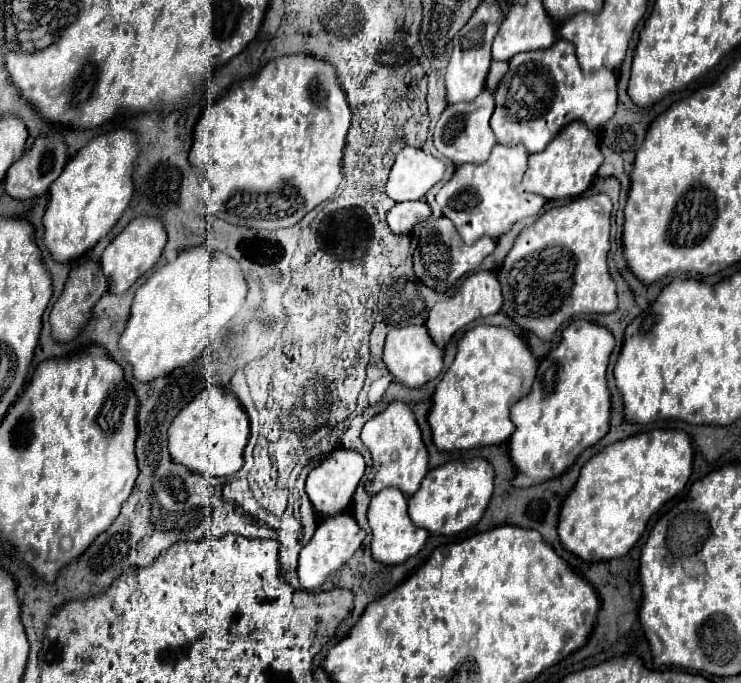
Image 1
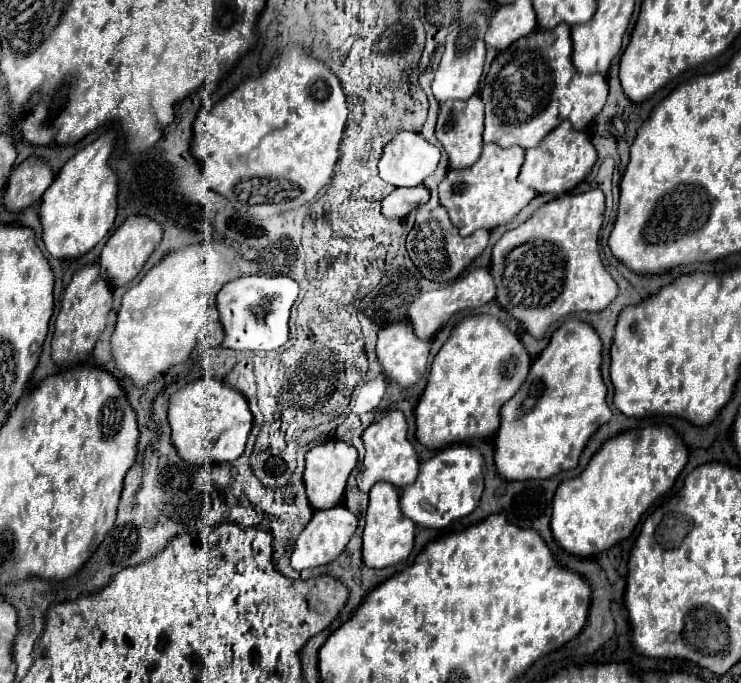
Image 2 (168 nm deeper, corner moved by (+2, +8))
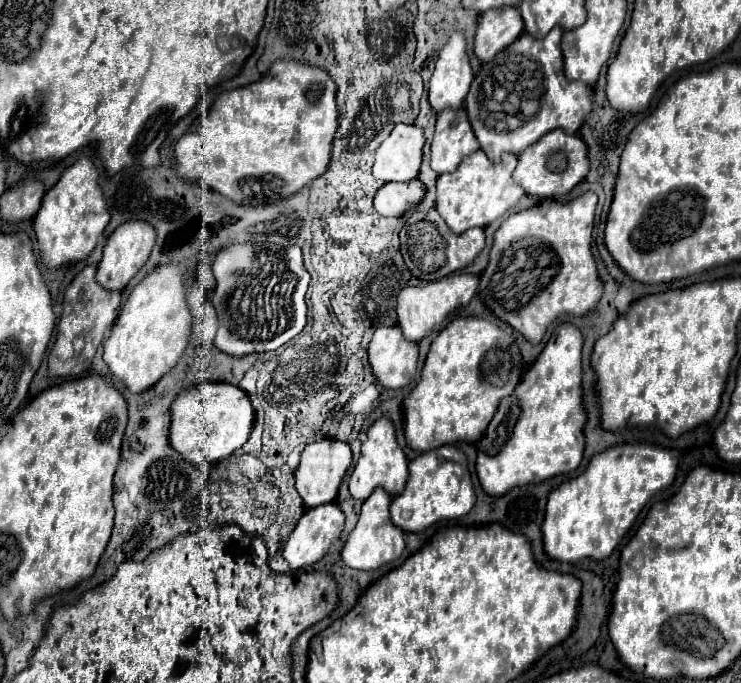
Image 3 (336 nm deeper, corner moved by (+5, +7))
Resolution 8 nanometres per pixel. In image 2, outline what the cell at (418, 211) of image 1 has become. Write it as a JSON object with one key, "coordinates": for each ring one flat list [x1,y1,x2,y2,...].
{"coordinates":[[419,185,419,187,403,187,403,189,395,189,391,195,387,195,383,199,383,215,387,219,405,219,413,209,417,209,419,205,425,205,429,201,429,191,427,187]]}

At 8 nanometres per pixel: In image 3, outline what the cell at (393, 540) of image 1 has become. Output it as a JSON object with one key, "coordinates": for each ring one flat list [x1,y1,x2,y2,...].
{"coordinates":[[376,488,368,500,364,500,362,504,362,512,360,512,360,518,354,526,354,530,350,532,348,540,344,542,344,548,342,548,342,562,350,568,356,568,356,570,376,570,392,560,396,560,402,552,404,552,404,532,396,526,392,526,392,520,390,520,390,514,388,514,388,506,390,506,392,498]]}

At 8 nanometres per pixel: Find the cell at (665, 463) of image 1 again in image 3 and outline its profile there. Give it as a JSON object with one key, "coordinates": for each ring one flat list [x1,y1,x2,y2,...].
{"coordinates":[[620,444,596,454,586,472,548,494,546,516,542,522,544,552,560,562,608,558,630,530,644,504,674,482,676,466,676,450,652,444]]}

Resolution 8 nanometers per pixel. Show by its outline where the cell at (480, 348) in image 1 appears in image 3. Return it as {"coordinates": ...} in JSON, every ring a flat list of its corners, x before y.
{"coordinates":[[478,316,452,320,434,338,420,382,402,402,408,446,428,452,444,444,478,442,496,414,500,400,512,394,520,378,522,360,512,334]]}

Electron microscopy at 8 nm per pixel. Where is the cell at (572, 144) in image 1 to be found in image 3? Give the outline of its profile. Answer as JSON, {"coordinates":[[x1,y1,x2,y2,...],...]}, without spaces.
{"coordinates":[[552,130,518,156,514,182,520,184,530,196,554,198,568,194,578,182,586,178,586,174,588,174,588,148,584,146,582,138,568,136,564,134,564,130]]}

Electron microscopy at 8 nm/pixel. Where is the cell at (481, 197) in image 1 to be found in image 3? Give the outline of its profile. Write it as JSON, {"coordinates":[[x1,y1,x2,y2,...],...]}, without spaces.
{"coordinates":[[482,150,470,154,460,162,456,172,440,174,436,180,438,198,436,198,436,210,442,214,444,222,456,232,462,234,472,226,488,226,492,220,500,218,504,212,508,212,516,202,522,198,524,190,512,180,512,172,516,168,518,158,514,154,504,154,498,164,488,162,486,154]]}

